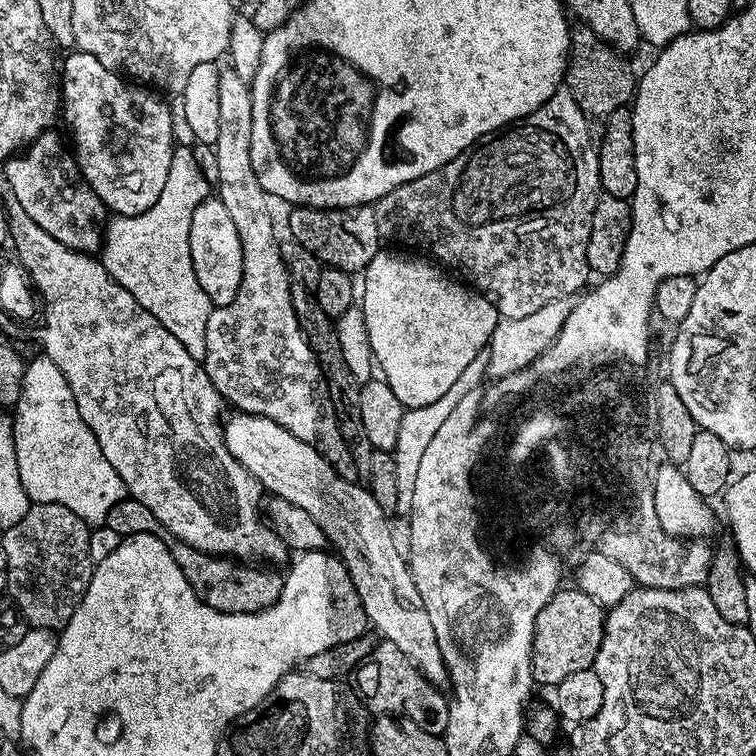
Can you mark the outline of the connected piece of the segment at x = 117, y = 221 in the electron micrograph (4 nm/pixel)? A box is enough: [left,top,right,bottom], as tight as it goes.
[102,144,214,361]

